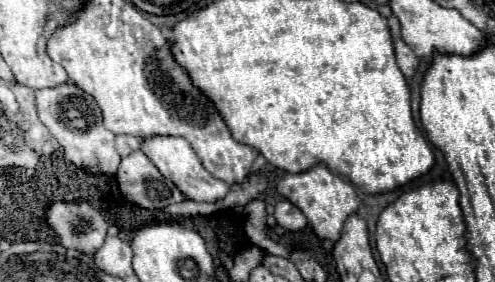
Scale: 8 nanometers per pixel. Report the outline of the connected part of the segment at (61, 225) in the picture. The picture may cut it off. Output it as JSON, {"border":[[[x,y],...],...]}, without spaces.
{"border":[[[53,202],[45,210],[45,222],[57,232],[57,236],[65,248],[79,250],[85,254],[95,254],[107,236],[105,216],[97,208],[93,208],[89,202]]]}

